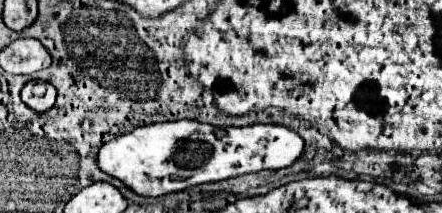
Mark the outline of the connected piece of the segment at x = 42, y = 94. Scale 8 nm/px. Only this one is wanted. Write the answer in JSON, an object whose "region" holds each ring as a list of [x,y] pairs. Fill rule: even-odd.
{"region":[[[27,82],[21,90],[21,100],[35,112],[45,112],[55,104],[55,88],[49,82]]]}

